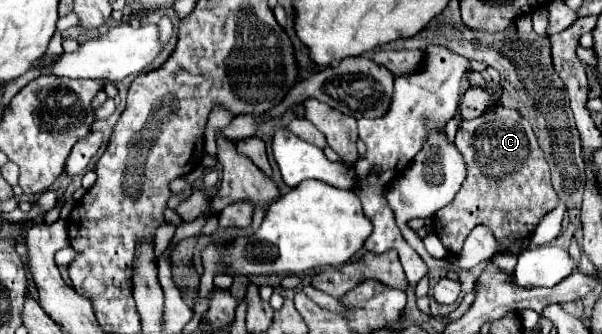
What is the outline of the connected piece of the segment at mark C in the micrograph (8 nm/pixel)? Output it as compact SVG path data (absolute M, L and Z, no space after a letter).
M499 107L499 109L491 109L489 113L473 119L473 121L463 121L457 129L455 145L459 147L459 151L465 157L469 175L467 175L467 181L463 183L461 191L455 195L455 199L449 205L445 205L443 209L439 209L439 213L435 213L435 217L433 217L433 233L441 239L441 243L445 245L445 249L451 255L459 255L459 251L463 249L463 241L477 225L489 227L493 231L499 247L507 249L517 239L531 237L535 227L539 225L539 221L549 211L553 211L557 207L559 199L557 199L551 179L549 179L549 163L545 161L543 151L537 145L537 137L533 133L529 121L525 117L521 117L515 109Z

